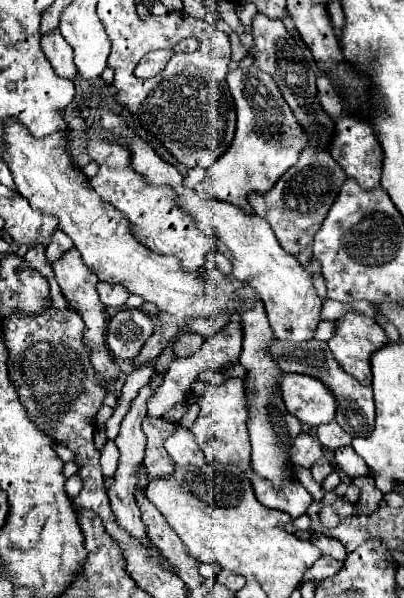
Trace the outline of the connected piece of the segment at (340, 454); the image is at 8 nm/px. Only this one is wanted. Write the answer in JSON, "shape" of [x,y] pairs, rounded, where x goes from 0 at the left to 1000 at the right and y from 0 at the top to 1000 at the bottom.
{"shape":[[[847,746],[827,756],[827,773],[832,779],[861,796],[861,799],[891,799],[911,796],[911,779],[906,773],[876,756],[871,746]]]}

